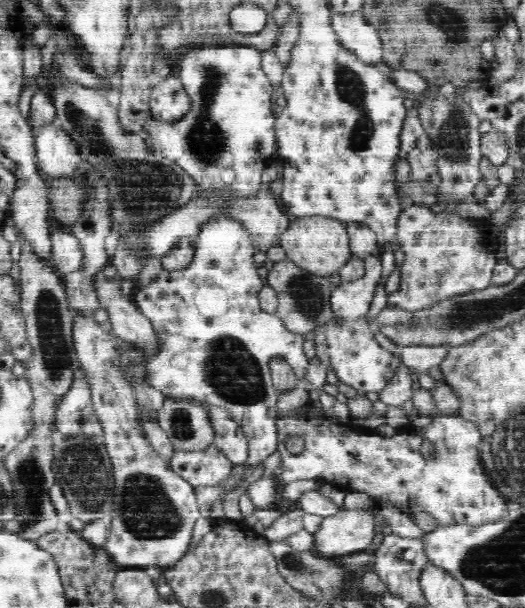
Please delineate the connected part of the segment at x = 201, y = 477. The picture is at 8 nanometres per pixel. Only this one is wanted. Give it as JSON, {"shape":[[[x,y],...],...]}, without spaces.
{"shape":[[[212,444],[202,452],[177,451],[169,464],[193,486],[197,486],[223,480],[225,474],[231,472],[232,462]]]}

